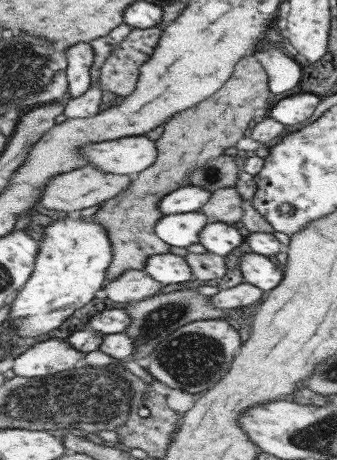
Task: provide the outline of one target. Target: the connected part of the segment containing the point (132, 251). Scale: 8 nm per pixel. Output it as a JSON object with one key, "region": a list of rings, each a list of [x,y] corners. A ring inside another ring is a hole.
{"region":[[[257,54],[248,55],[238,65],[227,84],[215,95],[199,102],[195,107],[174,116],[156,140],[158,156],[151,167],[134,176],[126,191],[108,200],[94,215],[111,236],[115,256],[109,268],[107,283],[124,272],[146,268],[151,256],[170,252],[170,245],[155,231],[156,223],[164,216],[160,202],[167,194],[190,185],[191,174],[208,161],[222,156],[226,148],[236,146],[248,134],[250,122],[256,112],[266,108],[270,96],[269,75]]]}

